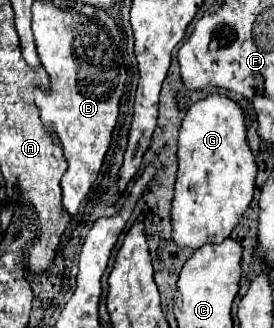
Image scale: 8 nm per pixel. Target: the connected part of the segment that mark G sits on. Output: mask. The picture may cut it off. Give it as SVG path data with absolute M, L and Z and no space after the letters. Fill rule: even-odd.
M208 95L194 103L178 133L178 177L172 199L172 239L180 249L196 251L204 243L222 243L248 209L254 195L256 161L246 143L244 111L226 95Z

